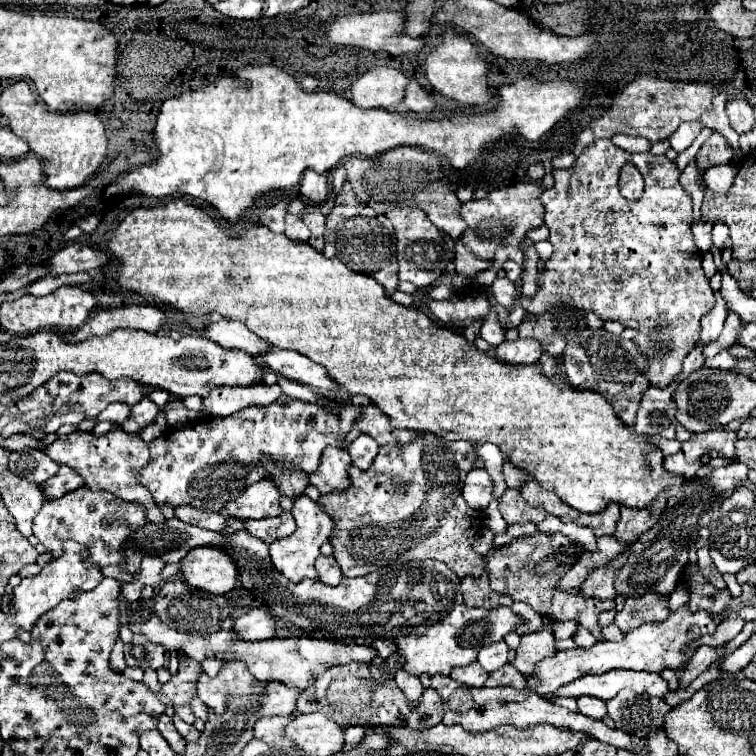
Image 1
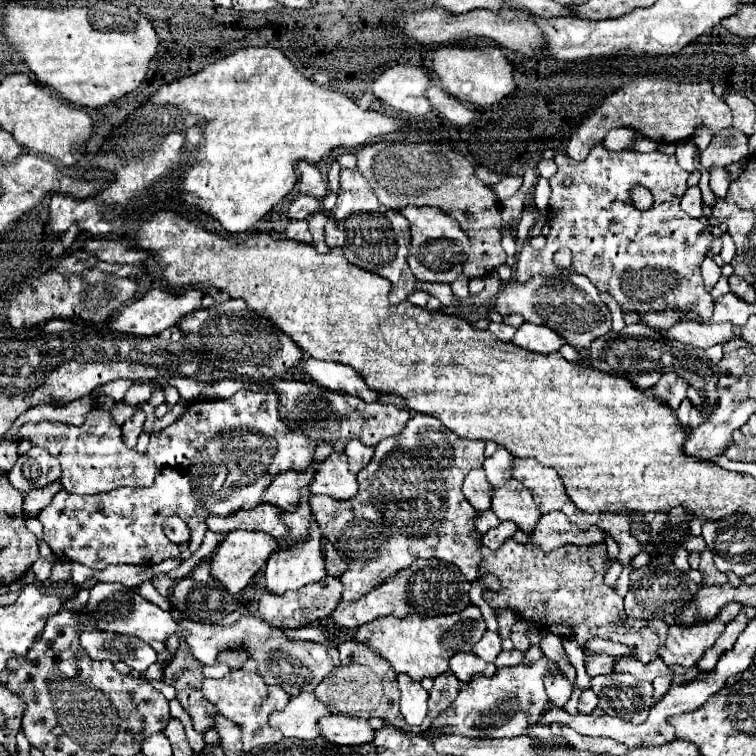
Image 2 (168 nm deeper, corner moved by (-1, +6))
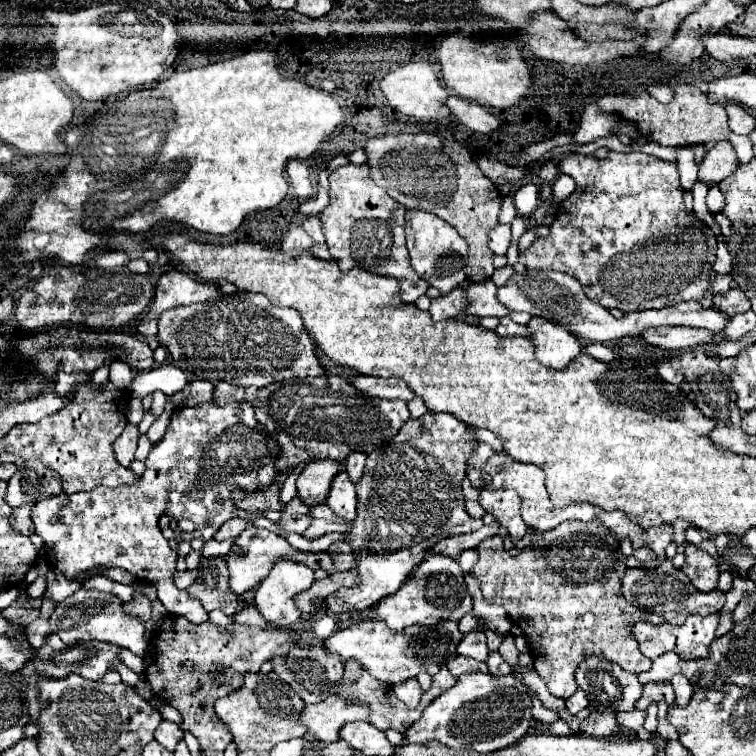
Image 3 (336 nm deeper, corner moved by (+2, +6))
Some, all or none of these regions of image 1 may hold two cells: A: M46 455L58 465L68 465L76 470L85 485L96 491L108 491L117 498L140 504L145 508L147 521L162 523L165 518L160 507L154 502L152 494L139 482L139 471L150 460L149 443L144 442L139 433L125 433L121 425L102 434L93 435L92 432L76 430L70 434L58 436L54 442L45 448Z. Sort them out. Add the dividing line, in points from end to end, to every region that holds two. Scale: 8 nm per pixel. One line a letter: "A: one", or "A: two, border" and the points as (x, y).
A: one

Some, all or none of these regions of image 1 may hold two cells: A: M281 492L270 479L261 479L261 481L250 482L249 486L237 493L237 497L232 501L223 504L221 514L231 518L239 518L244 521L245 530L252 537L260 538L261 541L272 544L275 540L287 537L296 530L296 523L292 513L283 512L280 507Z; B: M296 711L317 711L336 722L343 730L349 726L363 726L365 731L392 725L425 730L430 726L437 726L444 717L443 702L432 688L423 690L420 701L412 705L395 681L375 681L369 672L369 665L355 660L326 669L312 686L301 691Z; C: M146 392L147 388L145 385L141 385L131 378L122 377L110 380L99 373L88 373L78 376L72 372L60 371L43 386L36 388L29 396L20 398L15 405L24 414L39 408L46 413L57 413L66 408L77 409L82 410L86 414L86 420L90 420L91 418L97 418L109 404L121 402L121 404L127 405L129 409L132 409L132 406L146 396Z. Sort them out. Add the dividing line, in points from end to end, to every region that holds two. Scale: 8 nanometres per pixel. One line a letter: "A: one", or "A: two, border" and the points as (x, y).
A: two, border (283, 512), (279, 515), (261, 517), (259, 519), (248, 518), (244, 521)
B: one
C: one

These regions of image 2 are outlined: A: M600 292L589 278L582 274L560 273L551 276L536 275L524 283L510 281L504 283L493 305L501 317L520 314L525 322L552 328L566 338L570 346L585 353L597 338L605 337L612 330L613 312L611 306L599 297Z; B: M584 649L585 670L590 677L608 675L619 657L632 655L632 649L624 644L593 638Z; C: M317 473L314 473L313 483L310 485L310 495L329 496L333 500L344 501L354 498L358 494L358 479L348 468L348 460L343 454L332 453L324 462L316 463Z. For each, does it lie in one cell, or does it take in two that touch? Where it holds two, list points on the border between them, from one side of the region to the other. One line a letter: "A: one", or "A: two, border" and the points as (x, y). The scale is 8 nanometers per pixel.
A: one
B: two, border (584, 651), (586, 650), (591, 654), (613, 655), (618, 658)
C: one

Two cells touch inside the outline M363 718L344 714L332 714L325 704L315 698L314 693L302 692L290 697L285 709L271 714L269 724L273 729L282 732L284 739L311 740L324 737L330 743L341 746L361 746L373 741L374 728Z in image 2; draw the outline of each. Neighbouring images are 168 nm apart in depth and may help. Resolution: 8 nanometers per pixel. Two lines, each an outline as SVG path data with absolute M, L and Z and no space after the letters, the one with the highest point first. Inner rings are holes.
M302 692L290 697L285 709L271 714L269 724L282 732L284 739L311 740L322 737L318 720L332 712L315 698L314 693Z
M331 714L318 720L322 737L341 746L361 746L373 741L374 728L363 718Z

